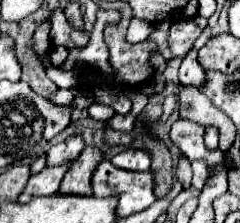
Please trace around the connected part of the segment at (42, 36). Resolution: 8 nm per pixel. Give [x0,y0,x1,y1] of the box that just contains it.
[33,24,51,56]

